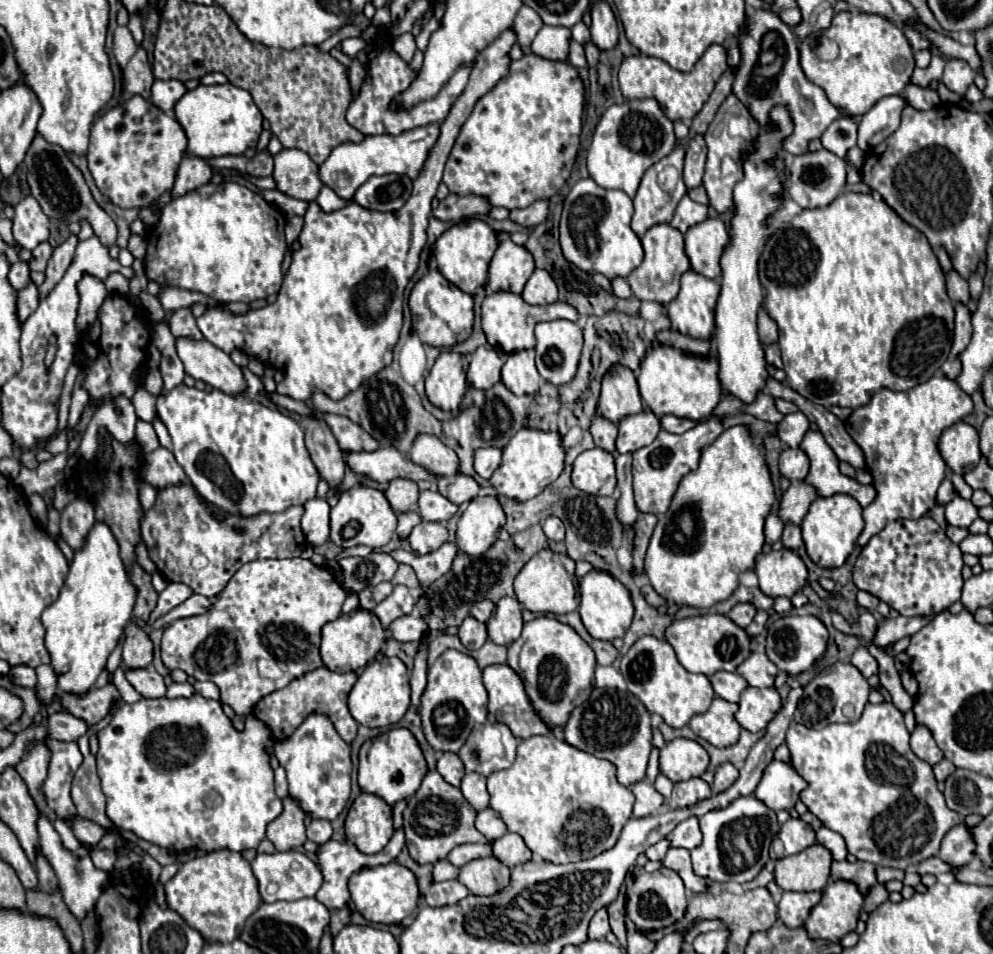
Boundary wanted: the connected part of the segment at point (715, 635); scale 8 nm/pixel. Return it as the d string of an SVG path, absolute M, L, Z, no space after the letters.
M719 613L675 619L667 627L665 637L671 643L671 647L675 649L679 663L689 673L703 673L707 677L721 671L721 669L737 671L739 663L743 663L743 659L747 659L747 655L751 655L749 635L745 633L745 629L741 629L729 617L719 615Z

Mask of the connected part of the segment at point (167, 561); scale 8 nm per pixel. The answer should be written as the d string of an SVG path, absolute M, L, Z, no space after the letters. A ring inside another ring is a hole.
M181 483L181 485L169 485L159 489L155 505L145 513L145 519L141 523L141 537L143 543L147 545L151 561L157 565L157 571L167 579L167 581L179 581L185 583L193 589L193 593L205 595L209 599L215 599L227 581L233 577L233 573L255 559L285 559L285 557L299 557L301 551L305 549L305 535L301 531L301 515L303 515L303 505L289 507L283 513L263 513L255 517L241 517L241 515L229 515L225 513L223 519L219 519L221 511L215 505L209 505L193 487L191 483ZM203 557L203 567L195 567L195 559Z

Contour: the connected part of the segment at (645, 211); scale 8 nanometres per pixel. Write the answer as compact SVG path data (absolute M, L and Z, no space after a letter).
M677 145L673 149L673 153L669 153L667 157L663 157L659 163L655 163L653 167L649 167L645 171L645 175L641 179L641 185L637 189L637 195L633 199L635 215L633 215L631 227L639 237L643 237L645 231L651 229L653 225L669 223L679 199L687 193L687 187L685 187L683 179L677 181L677 187L673 191L663 191L661 185L657 183L659 171L663 171L667 165L675 167L681 173L683 157L685 157L685 147Z

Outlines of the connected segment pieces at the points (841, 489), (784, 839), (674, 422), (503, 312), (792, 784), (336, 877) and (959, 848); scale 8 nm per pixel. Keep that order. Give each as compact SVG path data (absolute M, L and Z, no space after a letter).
M831 453L809 455L810 468L804 481L815 487L819 497L829 497L835 493L847 493L859 501L861 507L867 507L875 499L875 489L871 485L861 485L851 477L839 473L839 459Z
M789 819L787 823L783 823L779 839L783 843L783 855L795 855L811 845L817 843L815 839L815 831L811 825L803 823L801 819Z
M665 415L661 417L661 427L669 433L685 433L687 429L695 427L697 423L691 421L691 419L681 419L681 417L675 417L675 415Z
M497 291L485 297L483 301L483 331L487 337L487 343L503 353L515 353L521 349L533 349L535 347L535 335L533 335L533 327L541 321L553 321L553 319L569 319L569 321L577 321L579 313L575 311L575 307L571 307L569 303L557 301L551 305L543 305L543 307L533 307L527 305L521 295L509 293L509 291Z
M771 761L757 785L755 797L769 809L791 809L799 801L799 793L807 787L805 779L787 763Z
M401 829L395 831L393 837L389 839L389 843L387 843L379 853L375 853L375 855L365 855L365 853L361 853L351 841L335 841L335 839L329 839L327 843L323 843L323 845L317 847L317 861L319 861L319 869L321 869L323 877L325 877L325 883L323 883L323 887L317 891L315 897L317 897L323 905L327 905L329 909L343 909L343 907L347 907L349 901L351 901L349 889L347 889L349 877L351 877L355 871L363 869L363 867L387 865L387 863L395 861L395 857L399 855L399 851L401 851L403 845L405 845L405 835L403 835Z
M961 823L961 825L953 827L953 829L943 837L943 843L941 843L941 849L939 849L939 857L941 857L945 863L951 863L951 867L961 869L961 867L965 867L967 863L971 863L971 859L975 857L973 851L975 851L973 837L971 837L967 825Z

